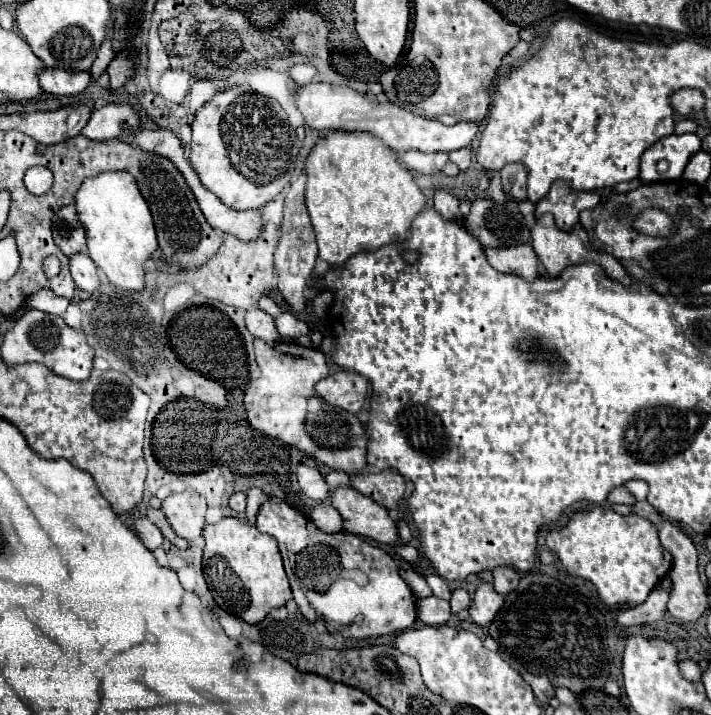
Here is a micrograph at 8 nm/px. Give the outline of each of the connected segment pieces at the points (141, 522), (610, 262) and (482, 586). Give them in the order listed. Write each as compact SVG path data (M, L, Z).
M147 517L135 519L135 529L137 529L137 533L139 533L139 537L141 537L141 541L145 543L147 549L155 551L157 547L161 547L163 535L161 535L161 531Z
M543 215L543 217L539 217L539 219L535 221L535 225L531 227L531 239L533 239L531 245L533 245L533 249L535 249L537 257L539 257L539 261L543 263L543 267L547 269L547 273L549 273L551 277L557 277L565 267L575 265L575 263L599 263L599 265L607 271L607 275L609 275L611 279L623 281L625 285L631 283L629 273L623 269L623 265L621 265L619 261L615 261L615 257L611 257L611 255L607 255L607 253L601 253L601 251L595 251L595 249L591 247L589 237L587 237L587 231L583 229L581 223L575 225L575 229L571 229L571 231L561 231L561 229L555 225L555 221L553 221L551 215Z
M473 575L467 577L467 581L475 581L477 583L477 591L475 591L475 597L473 597L473 605L469 607L469 615L479 627L489 627L489 623L495 617L495 613L503 605L503 595L499 595L489 583L479 581Z

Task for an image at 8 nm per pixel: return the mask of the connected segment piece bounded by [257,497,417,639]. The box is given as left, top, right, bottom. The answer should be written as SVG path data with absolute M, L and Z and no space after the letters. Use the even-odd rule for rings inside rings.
M271 499L265 505L261 505L259 513L257 513L257 529L261 533L267 533L271 537L277 539L279 543L279 551L283 555L283 563L285 563L285 571L291 583L291 591L293 591L293 599L299 607L299 611L307 617L307 621L319 621L321 615L327 623L329 633L339 635L339 631L345 637L353 637L353 639L365 639L365 637L379 637L379 635L391 635L391 633L399 633L405 631L409 627L415 625L415 595L409 589L409 585L401 579L399 575L399 567L393 561L393 557L389 553L385 553L379 547L369 545L367 541L349 535L349 533L323 533L315 527L315 523L307 517L303 517L299 511L295 511L293 507L289 507L285 501L279 499ZM359 573L365 577L365 585L361 585L357 581Z

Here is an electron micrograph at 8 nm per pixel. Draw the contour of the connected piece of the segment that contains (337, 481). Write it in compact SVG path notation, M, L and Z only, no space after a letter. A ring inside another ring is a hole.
M330 471L325 477L326 483L329 485L330 491L337 487L351 487L350 476L343 471Z

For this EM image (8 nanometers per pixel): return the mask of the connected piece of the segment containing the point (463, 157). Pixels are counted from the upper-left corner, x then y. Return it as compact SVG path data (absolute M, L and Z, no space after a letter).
M463 147L463 149L457 149L455 153L449 153L449 159L461 169L465 171L471 163L471 147Z

